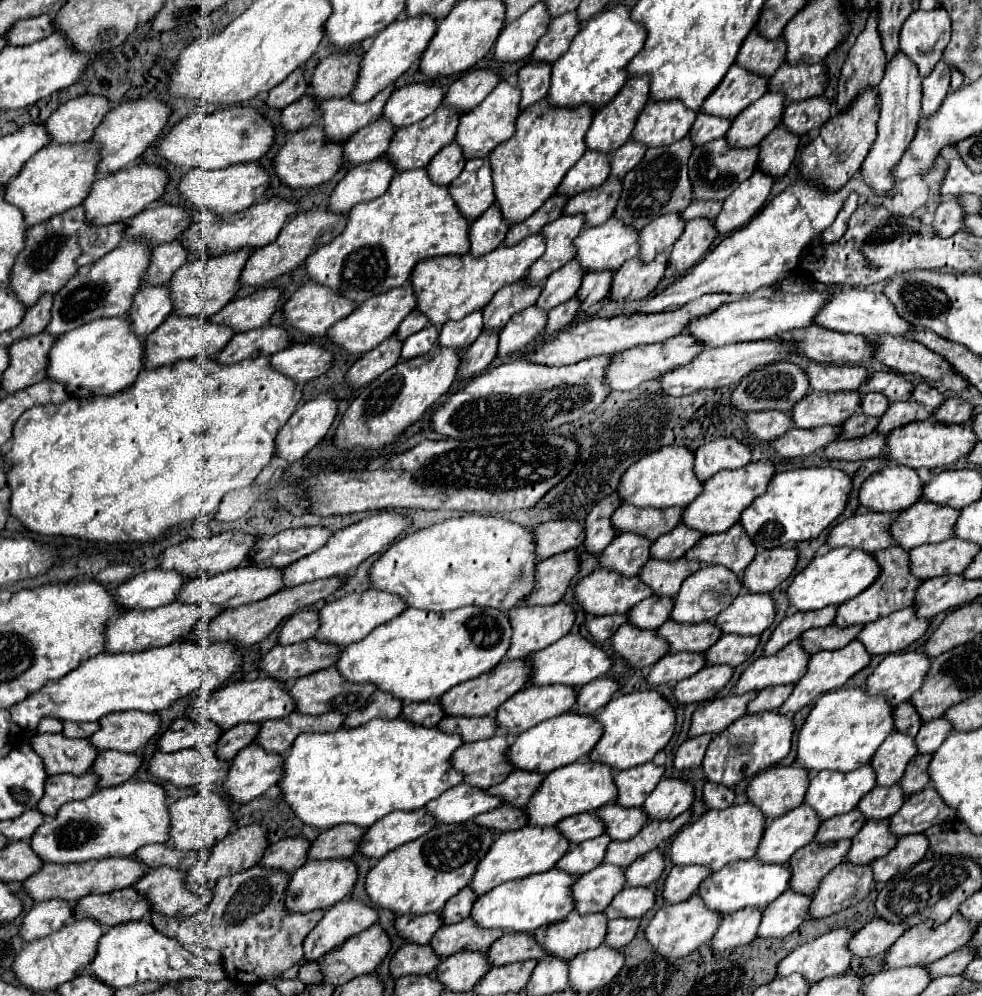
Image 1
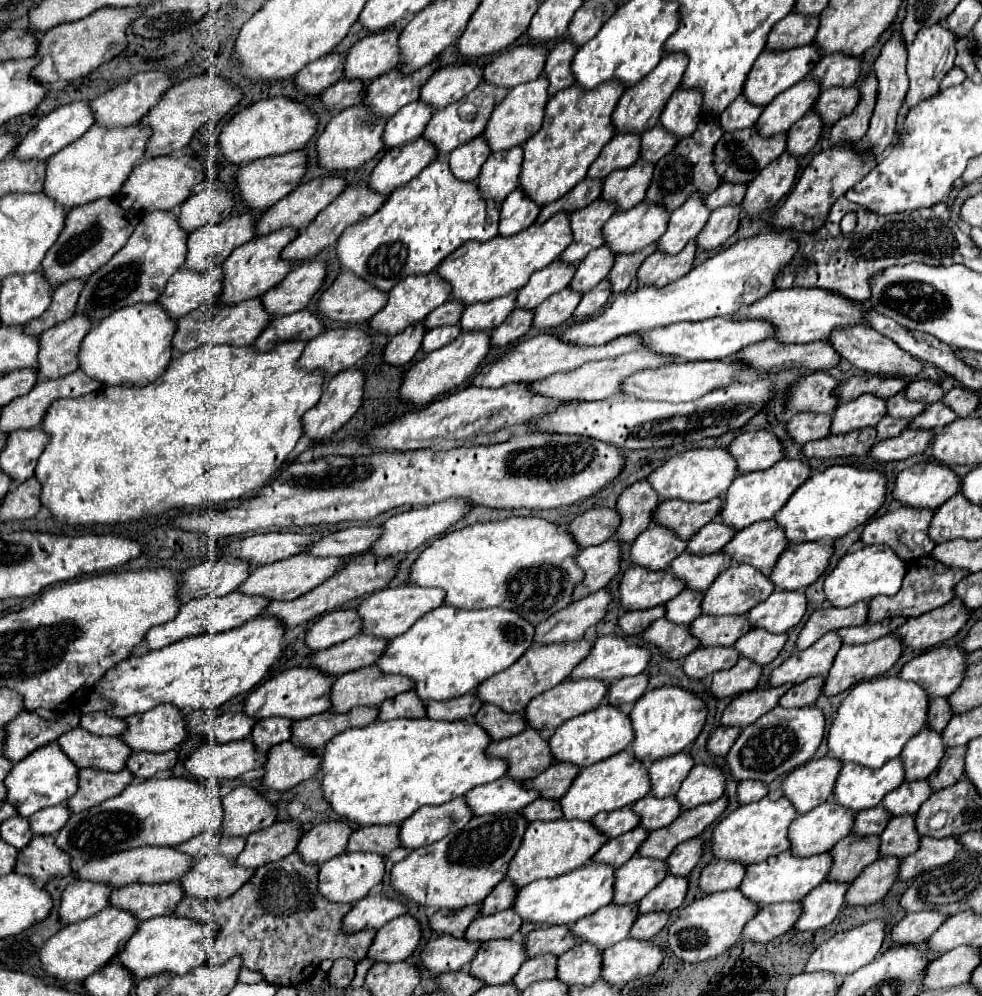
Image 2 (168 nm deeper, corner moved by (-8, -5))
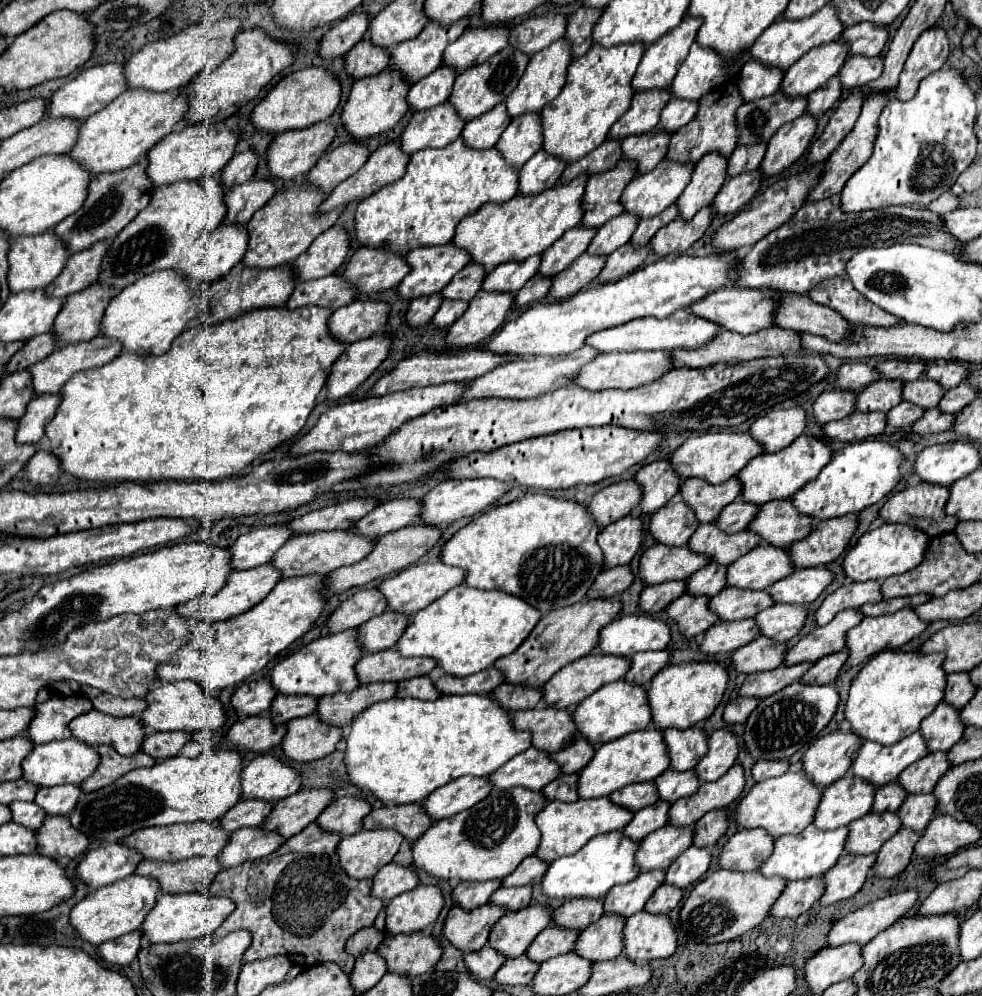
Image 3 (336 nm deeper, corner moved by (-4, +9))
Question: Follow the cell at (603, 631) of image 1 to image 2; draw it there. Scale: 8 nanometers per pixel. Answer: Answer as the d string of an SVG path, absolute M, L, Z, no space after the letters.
M664 605L644 609L644 611L628 611L620 617L620 627L626 635L640 635L646 631L648 625L652 625L656 619L664 617L664 611L666 611Z

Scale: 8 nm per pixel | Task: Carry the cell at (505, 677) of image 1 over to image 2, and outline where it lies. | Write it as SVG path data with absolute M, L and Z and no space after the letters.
M586 637L574 643L534 643L512 667L508 667L508 671L502 671L500 675L492 675L492 679L486 679L476 693L484 703L494 703L504 711L510 713L524 711L536 695L566 681L572 669L582 659L586 659L588 651L592 649L592 643L594 639L586 639Z

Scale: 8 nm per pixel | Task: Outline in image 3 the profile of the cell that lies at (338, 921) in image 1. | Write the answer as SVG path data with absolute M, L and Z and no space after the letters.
M388 863L372 879L372 897L390 901L404 891L412 891L416 885L418 885L418 875L414 869Z

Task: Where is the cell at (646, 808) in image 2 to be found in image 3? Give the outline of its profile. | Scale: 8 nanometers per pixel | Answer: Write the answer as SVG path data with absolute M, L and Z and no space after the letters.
M666 769L662 775L658 775L652 781L652 785L656 787L660 801L668 801L668 803L674 803L682 797L690 797L700 787L700 783L696 781L694 771L672 773L672 769Z

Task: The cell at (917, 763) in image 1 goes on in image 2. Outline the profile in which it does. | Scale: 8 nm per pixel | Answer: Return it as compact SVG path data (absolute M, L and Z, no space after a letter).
M950 747L940 761L940 767L928 777L930 787L934 791L940 791L944 787L954 785L964 777L964 751L966 747Z

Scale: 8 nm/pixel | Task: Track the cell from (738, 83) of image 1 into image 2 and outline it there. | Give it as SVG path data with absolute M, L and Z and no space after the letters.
M804 45L804 47L794 47L788 51L780 51L780 53L772 53L772 51L762 51L760 57L756 59L752 71L748 73L746 85L744 85L744 95L750 103L756 105L768 105L776 95L780 95L782 91L786 91L788 87L792 87L794 83L798 83L800 79L804 79L808 75L808 71L812 69L812 63L816 63L816 59L822 59L820 51L816 51L816 47Z

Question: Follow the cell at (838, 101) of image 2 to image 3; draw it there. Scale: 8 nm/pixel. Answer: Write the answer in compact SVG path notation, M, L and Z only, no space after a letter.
M848 57L842 65L842 69L838 71L838 79L842 83L844 91L854 91L854 89L862 89L864 85L868 85L870 81L874 81L876 77L880 77L882 73L882 59L880 57Z

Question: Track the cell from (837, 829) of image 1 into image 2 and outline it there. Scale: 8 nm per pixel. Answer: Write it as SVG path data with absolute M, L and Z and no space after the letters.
M872 807L872 811L860 811L860 815L856 815L856 823L854 823L852 833L880 835L880 831L884 831L884 827L888 825L890 819L892 819L892 815L884 807Z

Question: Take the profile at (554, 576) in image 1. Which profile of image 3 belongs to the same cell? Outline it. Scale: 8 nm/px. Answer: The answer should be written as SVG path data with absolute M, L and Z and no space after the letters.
M624 517L608 527L604 527L598 535L598 545L604 555L602 569L628 565L642 543L642 523L638 517Z

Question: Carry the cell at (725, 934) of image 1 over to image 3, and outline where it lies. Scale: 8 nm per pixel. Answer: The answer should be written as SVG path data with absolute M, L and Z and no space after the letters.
M812 877L812 879L802 879L802 881L790 881L782 895L774 901L768 917L772 919L796 919L798 915L806 913L820 897L824 891L822 881Z

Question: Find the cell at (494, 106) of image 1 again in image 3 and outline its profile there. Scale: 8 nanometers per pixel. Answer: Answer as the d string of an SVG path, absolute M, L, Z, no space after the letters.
M560 39L554 41L550 47L542 49L540 53L532 55L524 75L518 81L518 87L504 101L508 115L514 119L514 117L520 117L526 113L540 113L540 109L560 93L560 89L564 85L564 73L566 73L568 63L570 63L568 45L564 45L564 41L560 41Z

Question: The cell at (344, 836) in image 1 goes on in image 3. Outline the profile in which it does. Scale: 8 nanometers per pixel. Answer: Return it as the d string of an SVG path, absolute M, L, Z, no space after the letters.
M388 805L370 811L362 819L364 829L396 829L408 841L416 841L430 823L422 805Z

